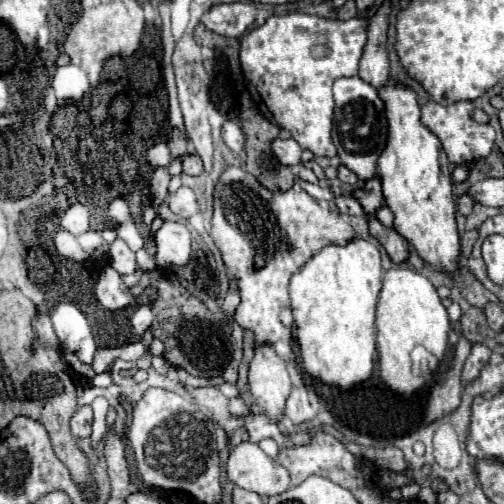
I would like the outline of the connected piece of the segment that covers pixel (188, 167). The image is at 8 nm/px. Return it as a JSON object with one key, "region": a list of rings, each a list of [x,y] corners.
{"region":[[[188,154],[186,158],[184,158],[184,174],[188,174],[188,176],[198,176],[198,174],[202,174],[204,172],[204,166],[202,166],[202,160],[200,160],[200,156],[196,156],[196,154]]]}

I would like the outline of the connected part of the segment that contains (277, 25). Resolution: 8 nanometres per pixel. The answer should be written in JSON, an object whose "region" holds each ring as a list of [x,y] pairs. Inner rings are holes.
{"region":[[[290,12],[266,18],[260,28],[246,34],[240,42],[240,66],[246,82],[258,90],[274,122],[288,130],[300,148],[316,156],[336,156],[330,138],[334,118],[332,84],[336,78],[358,74],[358,60],[366,44],[366,28],[368,20],[360,18],[338,20]],[[318,44],[328,48],[328,56],[312,56],[312,48]]]}

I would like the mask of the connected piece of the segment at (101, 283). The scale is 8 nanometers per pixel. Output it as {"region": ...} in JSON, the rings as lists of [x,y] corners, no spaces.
{"region":[[[112,266],[104,268],[104,272],[96,284],[96,298],[108,310],[126,308],[132,302],[132,296],[126,292],[126,286],[124,286],[120,274]]]}

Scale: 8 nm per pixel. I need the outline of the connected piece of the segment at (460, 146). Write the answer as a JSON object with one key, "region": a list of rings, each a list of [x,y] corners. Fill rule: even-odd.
{"region":[[[468,100],[450,104],[450,106],[440,106],[436,102],[426,102],[422,106],[422,124],[440,138],[440,142],[448,154],[448,160],[452,164],[466,164],[466,162],[484,158],[490,154],[490,150],[494,146],[494,136],[496,136],[494,128],[490,124],[476,122],[472,118],[474,108],[476,108],[474,102],[468,102]]]}

